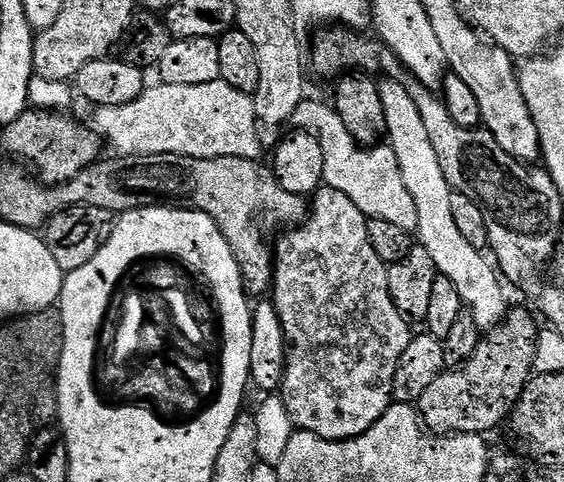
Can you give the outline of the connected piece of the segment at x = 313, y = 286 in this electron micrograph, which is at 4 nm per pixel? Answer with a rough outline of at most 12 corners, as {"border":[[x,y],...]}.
{"border":[[322,187],[275,241],[279,396],[363,435],[415,336],[367,235]]}

